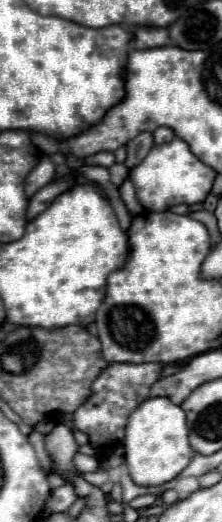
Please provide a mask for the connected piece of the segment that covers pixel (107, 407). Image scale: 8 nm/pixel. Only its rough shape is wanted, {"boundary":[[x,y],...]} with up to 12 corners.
{"boundary":[[111,363],[73,413],[91,447],[125,437],[161,363]]}

